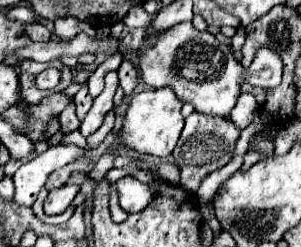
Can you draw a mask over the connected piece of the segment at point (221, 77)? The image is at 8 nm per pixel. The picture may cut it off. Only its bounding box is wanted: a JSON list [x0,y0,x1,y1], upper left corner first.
[137,23,243,119]

